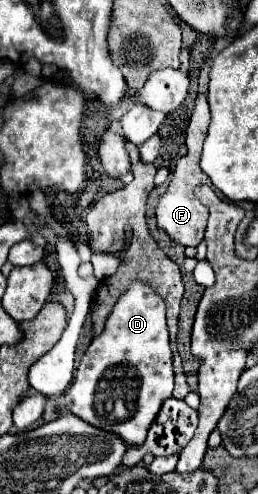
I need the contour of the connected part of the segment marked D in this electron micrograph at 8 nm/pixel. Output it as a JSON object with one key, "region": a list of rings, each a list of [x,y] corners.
{"region":[[[133,281],[107,317],[103,333],[87,347],[73,383],[65,391],[65,405],[89,425],[115,433],[129,445],[143,445],[153,419],[171,393],[173,365],[165,303],[149,285]]]}

